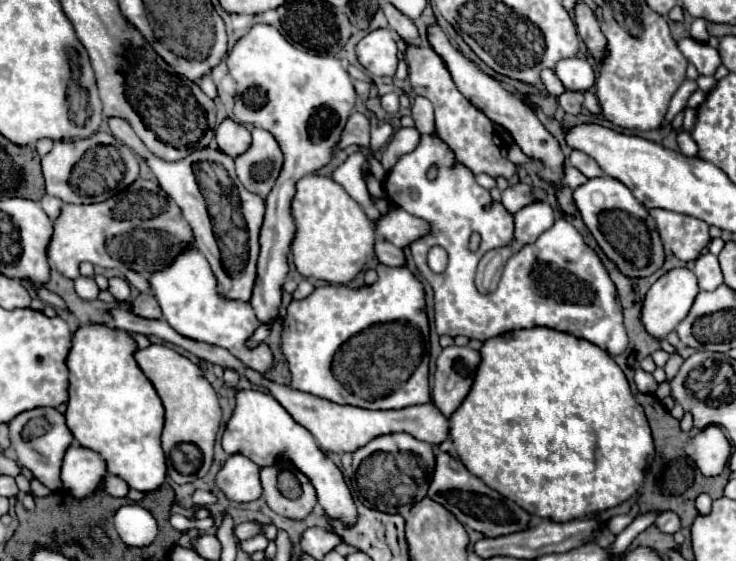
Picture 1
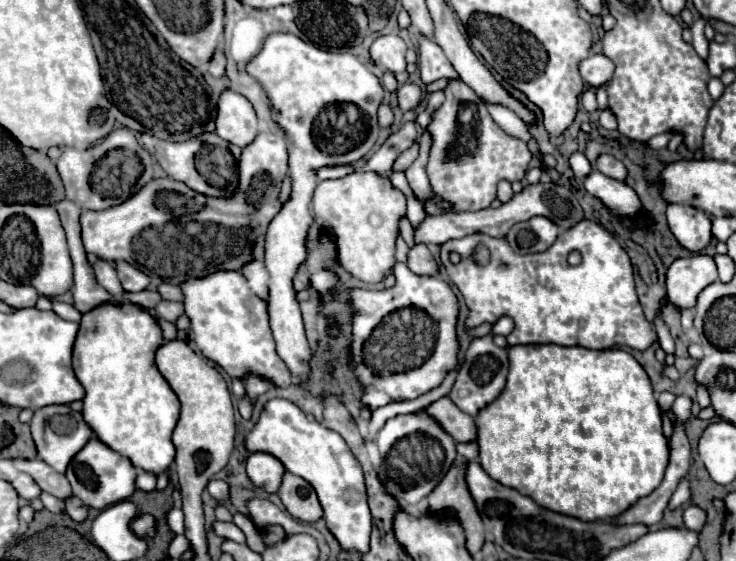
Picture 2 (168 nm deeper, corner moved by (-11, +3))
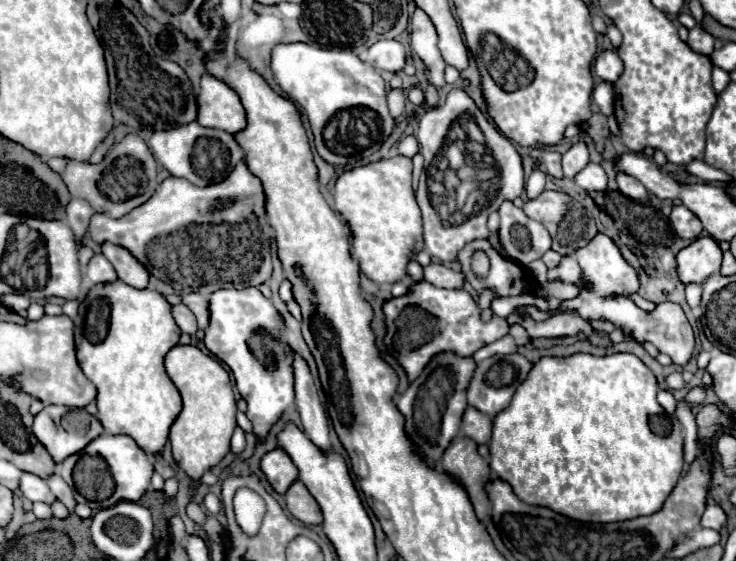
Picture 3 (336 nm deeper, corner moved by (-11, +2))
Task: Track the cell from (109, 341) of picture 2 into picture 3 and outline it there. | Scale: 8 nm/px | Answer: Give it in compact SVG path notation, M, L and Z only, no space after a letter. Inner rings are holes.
M116 279L112 281L112 285L90 287L86 299L80 303L80 313L74 325L78 363L84 375L98 389L98 419L102 421L104 429L112 435L130 435L148 455L160 453L164 449L164 443L168 441L170 425L182 411L180 393L164 369L166 353L178 345L178 339L182 335L172 317L172 305L154 289L134 289Z

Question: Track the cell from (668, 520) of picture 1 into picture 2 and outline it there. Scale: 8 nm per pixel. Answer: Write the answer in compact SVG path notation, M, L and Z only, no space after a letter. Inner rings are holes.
M688 506L684 510L682 520L684 520L684 528L688 528L692 532L700 532L700 528L706 522L706 512L702 508L698 508L698 506Z

